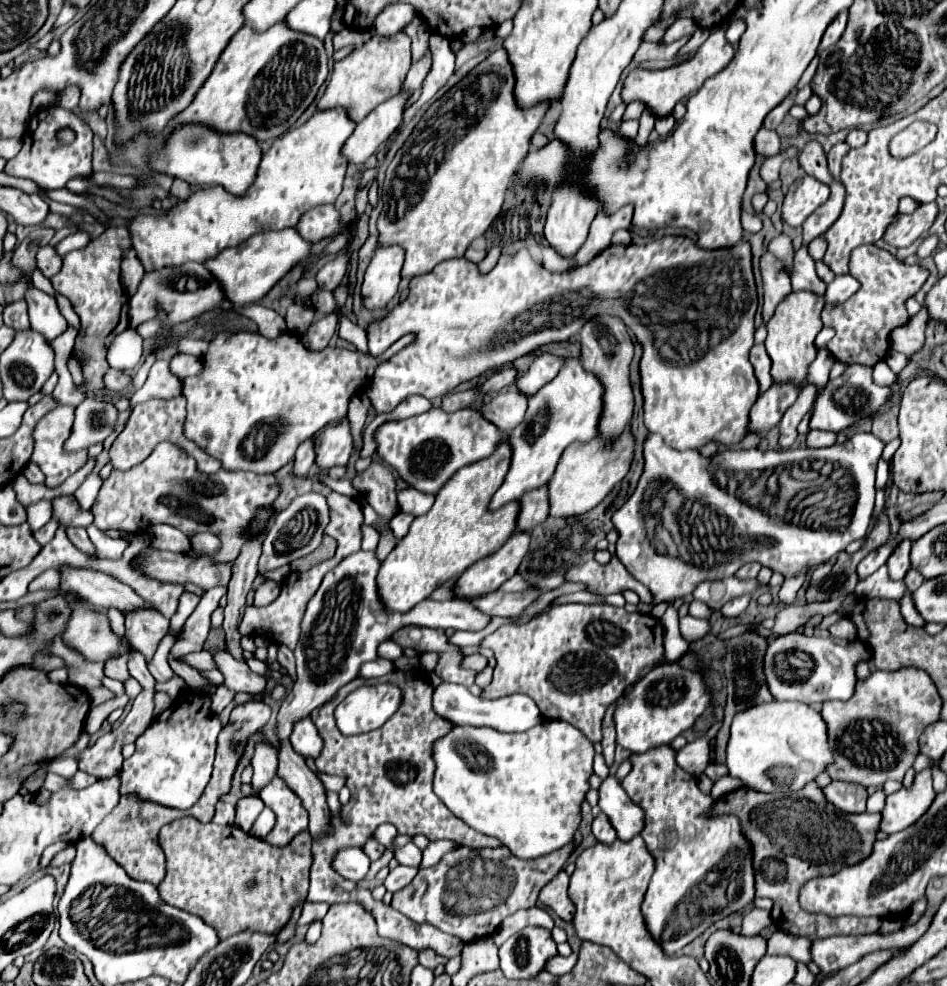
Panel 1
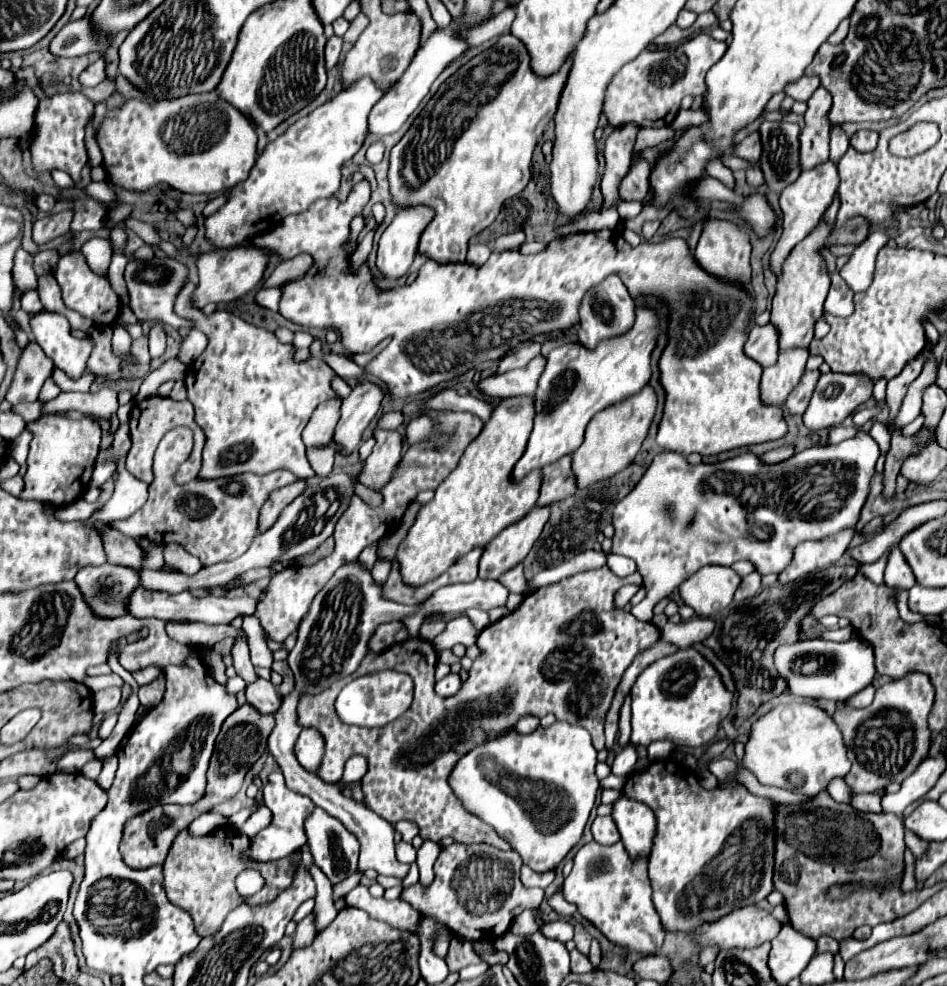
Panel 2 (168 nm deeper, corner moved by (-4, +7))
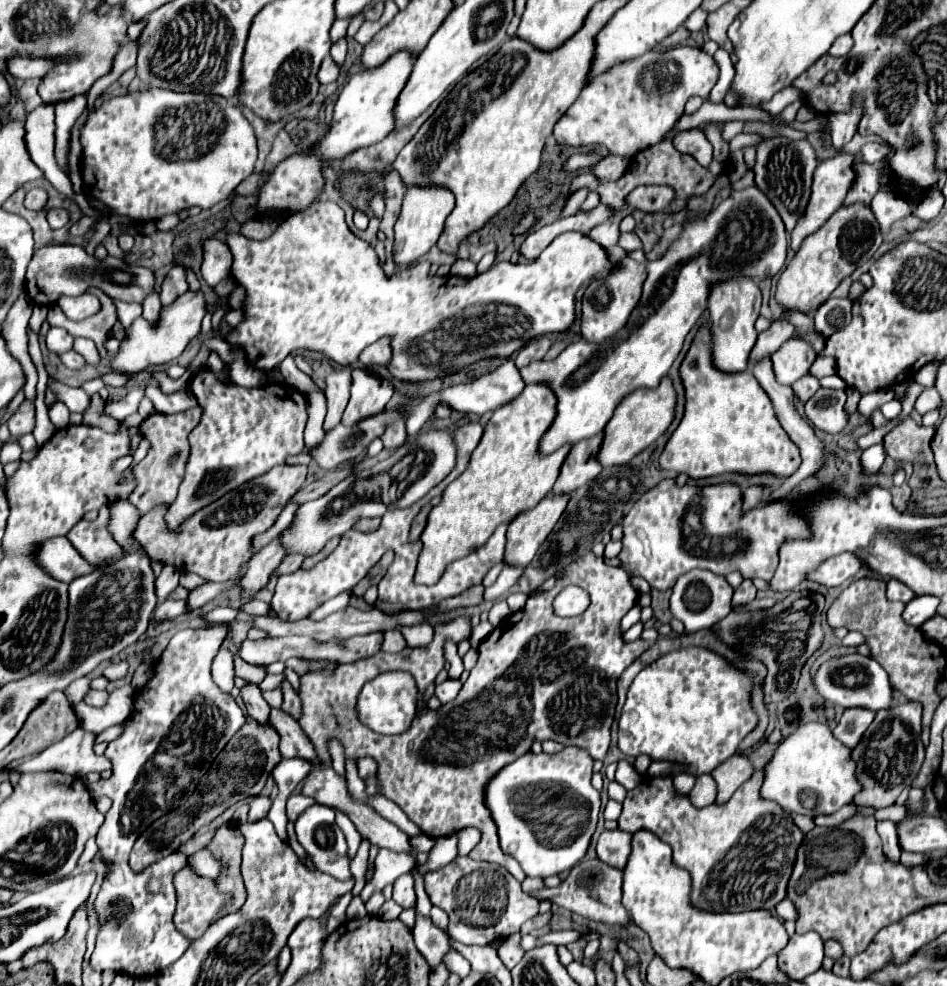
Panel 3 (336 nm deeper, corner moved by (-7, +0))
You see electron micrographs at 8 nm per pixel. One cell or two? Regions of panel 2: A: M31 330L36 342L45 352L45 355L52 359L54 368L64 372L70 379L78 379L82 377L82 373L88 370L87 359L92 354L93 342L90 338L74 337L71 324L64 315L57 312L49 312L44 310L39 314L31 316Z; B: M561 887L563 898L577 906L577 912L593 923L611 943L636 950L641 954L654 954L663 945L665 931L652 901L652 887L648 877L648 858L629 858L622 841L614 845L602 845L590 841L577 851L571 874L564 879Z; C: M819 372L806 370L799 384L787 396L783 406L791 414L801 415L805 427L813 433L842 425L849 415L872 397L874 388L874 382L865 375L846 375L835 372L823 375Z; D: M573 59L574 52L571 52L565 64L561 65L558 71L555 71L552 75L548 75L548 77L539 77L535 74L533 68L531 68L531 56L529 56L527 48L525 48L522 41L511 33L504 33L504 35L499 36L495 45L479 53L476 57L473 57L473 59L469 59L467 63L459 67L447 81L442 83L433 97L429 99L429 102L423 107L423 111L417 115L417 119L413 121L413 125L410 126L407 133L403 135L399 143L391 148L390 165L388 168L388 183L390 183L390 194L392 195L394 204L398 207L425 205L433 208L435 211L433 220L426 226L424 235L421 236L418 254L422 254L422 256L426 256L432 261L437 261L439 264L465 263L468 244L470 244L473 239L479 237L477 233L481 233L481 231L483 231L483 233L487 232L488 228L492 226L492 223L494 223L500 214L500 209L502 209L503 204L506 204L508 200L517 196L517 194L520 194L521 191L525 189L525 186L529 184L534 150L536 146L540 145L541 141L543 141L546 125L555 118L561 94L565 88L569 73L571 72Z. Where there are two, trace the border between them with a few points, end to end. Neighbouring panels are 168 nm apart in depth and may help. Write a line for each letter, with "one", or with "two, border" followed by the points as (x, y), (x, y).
A: one
B: one
C: two, border (822, 374), (816, 380), (802, 415)
D: one

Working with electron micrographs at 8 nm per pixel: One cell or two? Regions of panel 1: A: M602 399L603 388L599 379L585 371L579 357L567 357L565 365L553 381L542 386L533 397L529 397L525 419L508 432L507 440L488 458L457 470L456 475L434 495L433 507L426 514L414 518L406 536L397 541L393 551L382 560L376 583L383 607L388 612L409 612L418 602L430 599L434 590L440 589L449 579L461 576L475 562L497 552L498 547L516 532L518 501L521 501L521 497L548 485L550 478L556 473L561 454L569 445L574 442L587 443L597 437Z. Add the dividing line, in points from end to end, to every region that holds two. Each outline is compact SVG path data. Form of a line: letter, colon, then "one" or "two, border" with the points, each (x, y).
A: two, border (507, 440), (511, 452), (509, 465), (487, 507), (493, 510), (510, 501), (517, 502)

